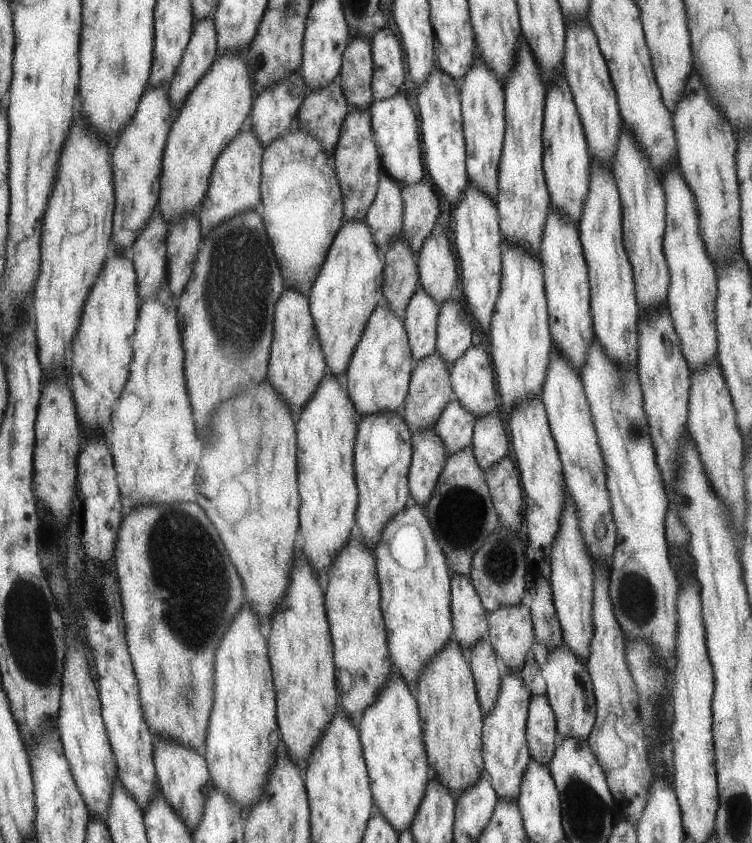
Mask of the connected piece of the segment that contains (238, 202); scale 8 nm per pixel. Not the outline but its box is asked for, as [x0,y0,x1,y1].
[197,125,263,236]

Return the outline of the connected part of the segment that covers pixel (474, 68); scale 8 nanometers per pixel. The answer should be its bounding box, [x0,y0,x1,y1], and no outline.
[458,54,504,198]

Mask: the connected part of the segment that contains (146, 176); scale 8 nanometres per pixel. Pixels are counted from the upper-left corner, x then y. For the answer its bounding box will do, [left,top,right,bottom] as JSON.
[110,85,175,253]

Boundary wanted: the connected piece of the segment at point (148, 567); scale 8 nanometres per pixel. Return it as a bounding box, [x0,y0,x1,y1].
[113,504,241,754]

